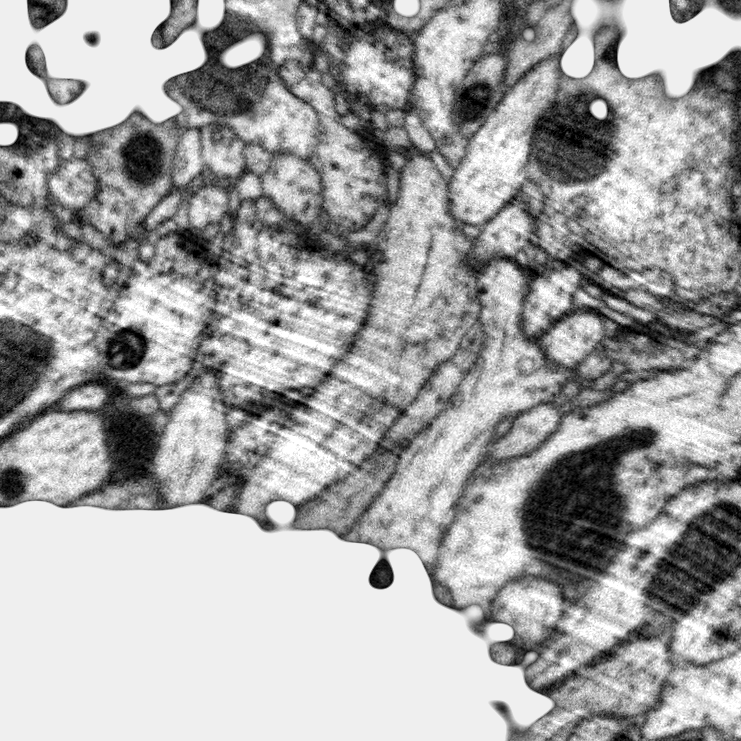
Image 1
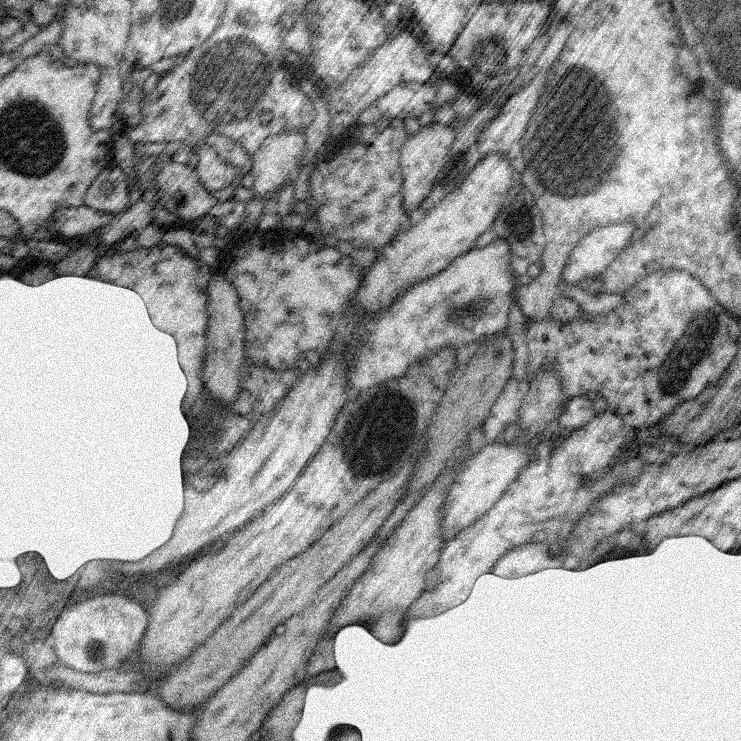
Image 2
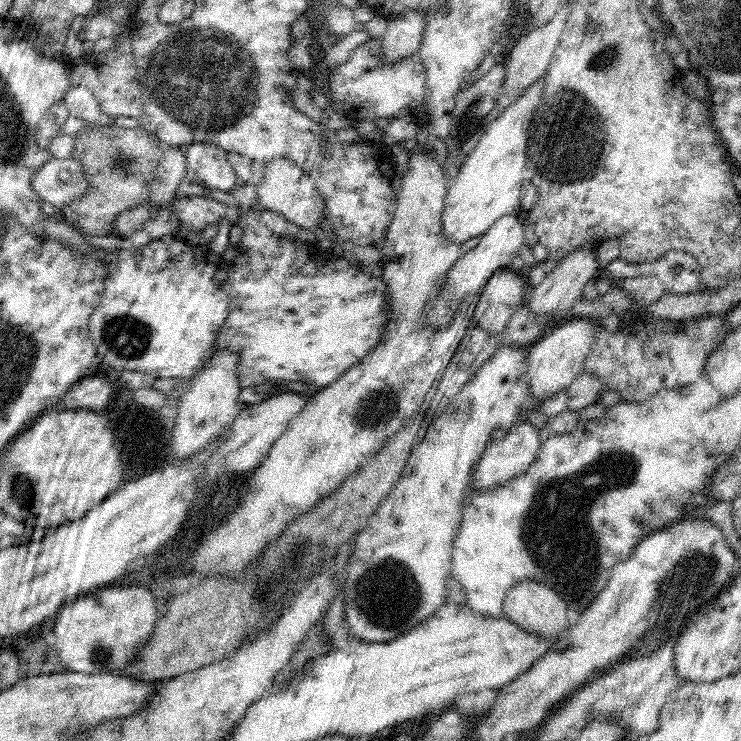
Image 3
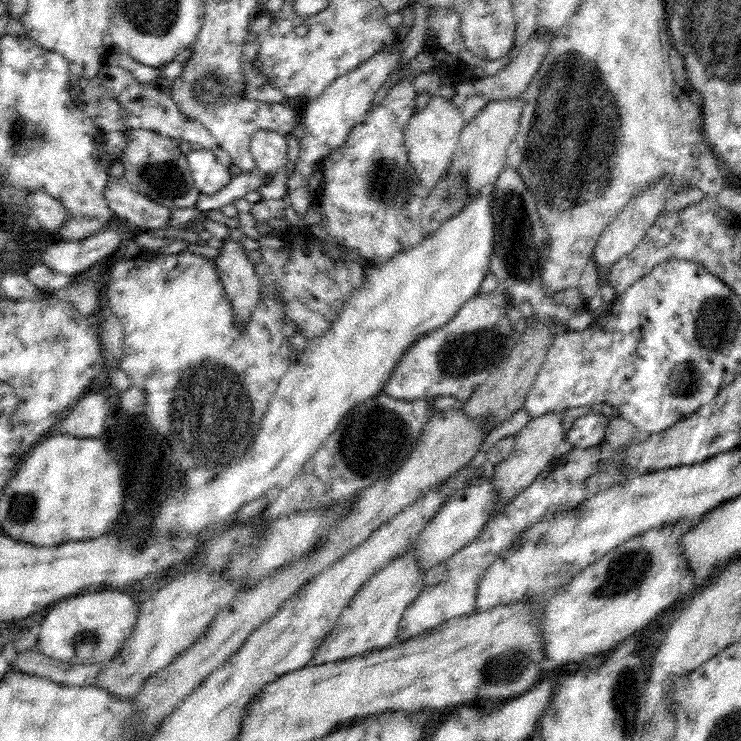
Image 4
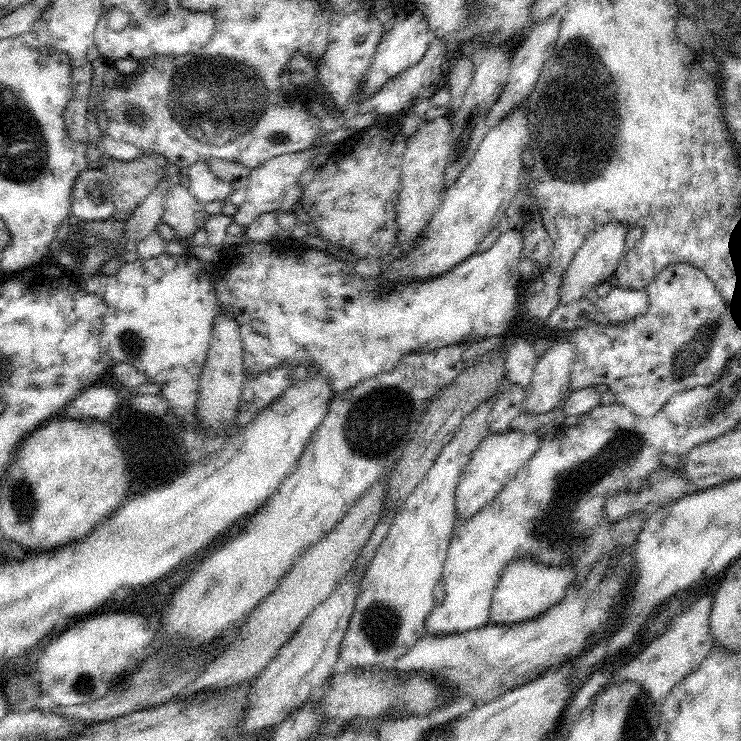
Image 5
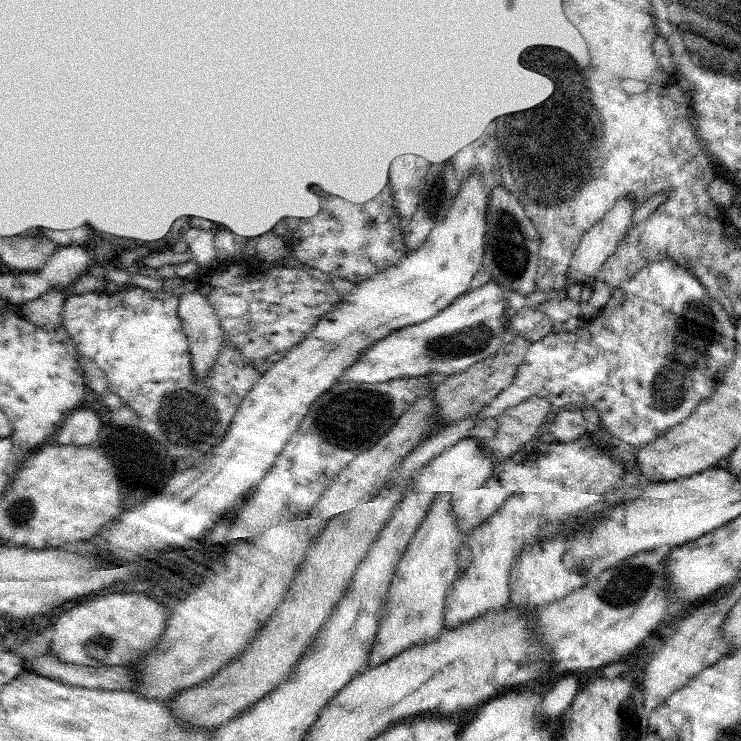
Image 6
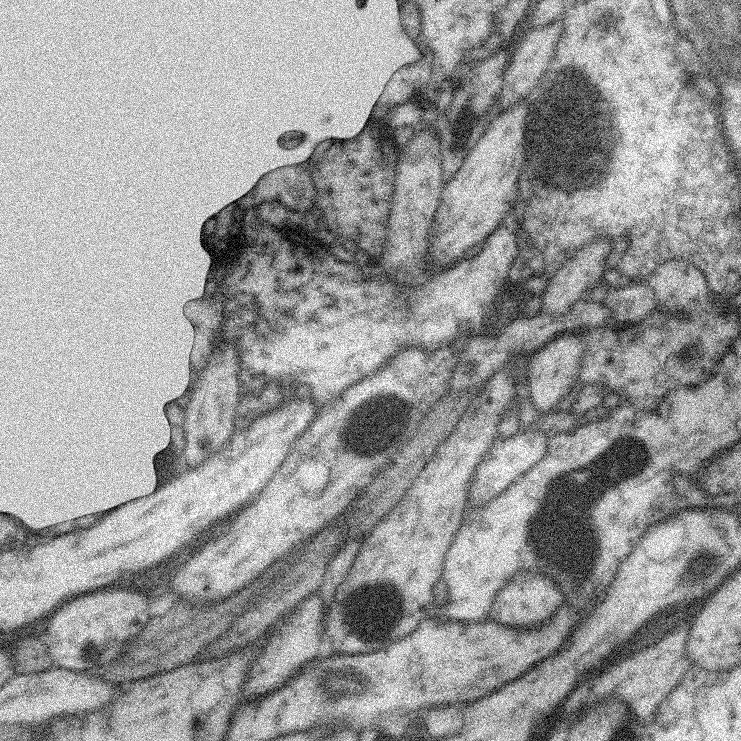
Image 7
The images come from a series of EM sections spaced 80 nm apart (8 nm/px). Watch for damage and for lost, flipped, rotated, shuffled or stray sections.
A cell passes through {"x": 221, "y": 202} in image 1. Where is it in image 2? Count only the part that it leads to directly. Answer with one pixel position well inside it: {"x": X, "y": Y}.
{"x": 180, "y": 191}

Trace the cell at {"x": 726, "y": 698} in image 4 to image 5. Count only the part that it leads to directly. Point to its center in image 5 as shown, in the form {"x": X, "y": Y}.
{"x": 740, "y": 713}

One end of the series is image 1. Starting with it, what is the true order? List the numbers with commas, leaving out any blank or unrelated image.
1, 3, 7, 5, 2, 6, 4

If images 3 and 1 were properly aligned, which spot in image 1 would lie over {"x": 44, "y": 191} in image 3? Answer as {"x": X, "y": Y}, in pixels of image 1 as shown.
{"x": 71, "y": 198}

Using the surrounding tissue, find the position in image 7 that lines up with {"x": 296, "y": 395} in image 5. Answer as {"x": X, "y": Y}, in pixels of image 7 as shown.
{"x": 290, "y": 402}

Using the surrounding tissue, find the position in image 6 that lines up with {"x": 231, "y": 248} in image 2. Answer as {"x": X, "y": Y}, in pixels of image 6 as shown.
{"x": 200, "y": 274}

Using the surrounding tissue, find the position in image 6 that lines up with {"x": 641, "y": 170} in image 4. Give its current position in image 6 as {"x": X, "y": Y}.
{"x": 624, "y": 164}

